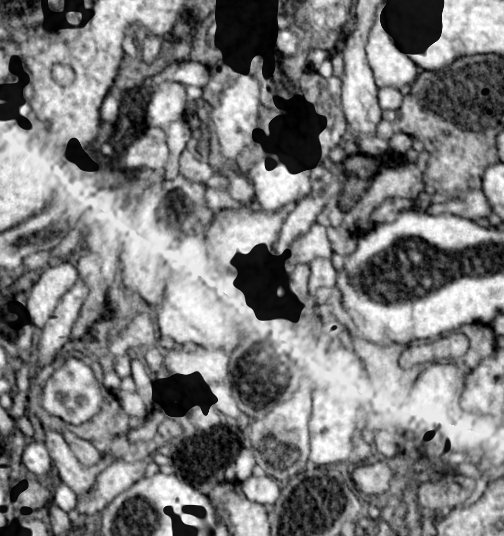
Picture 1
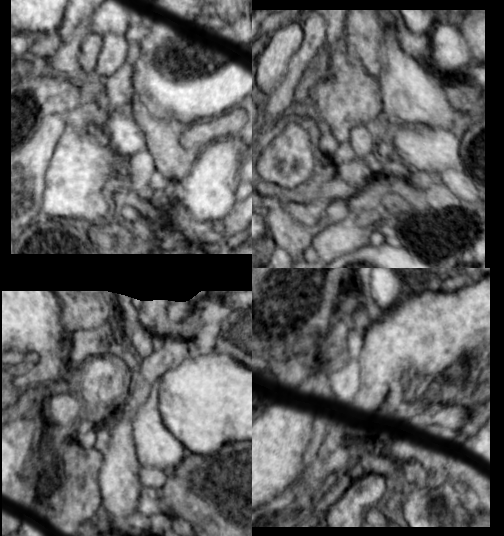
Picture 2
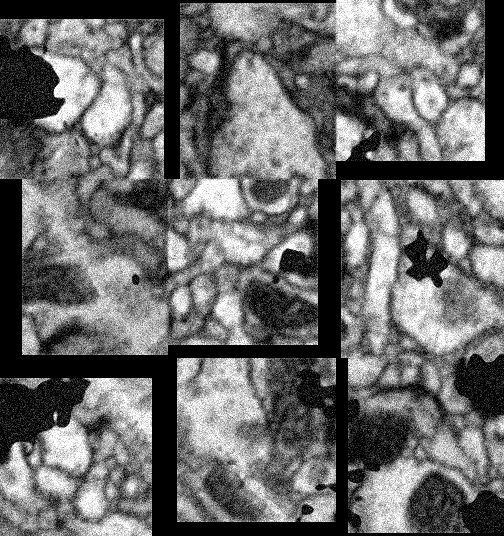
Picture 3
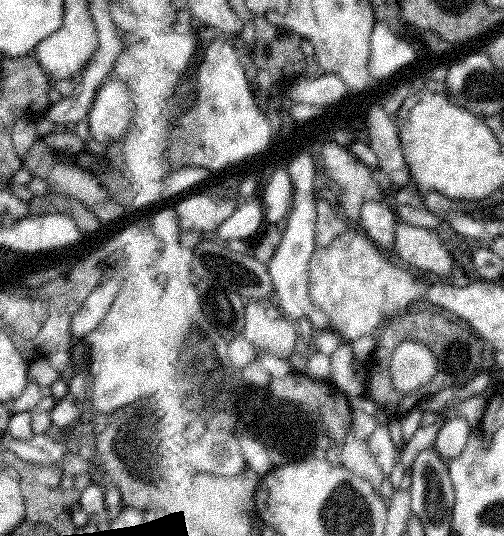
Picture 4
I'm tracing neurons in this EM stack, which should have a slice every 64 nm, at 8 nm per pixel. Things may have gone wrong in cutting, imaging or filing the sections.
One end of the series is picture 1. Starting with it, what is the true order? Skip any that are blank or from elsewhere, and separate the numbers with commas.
1, 2, 4, 3

